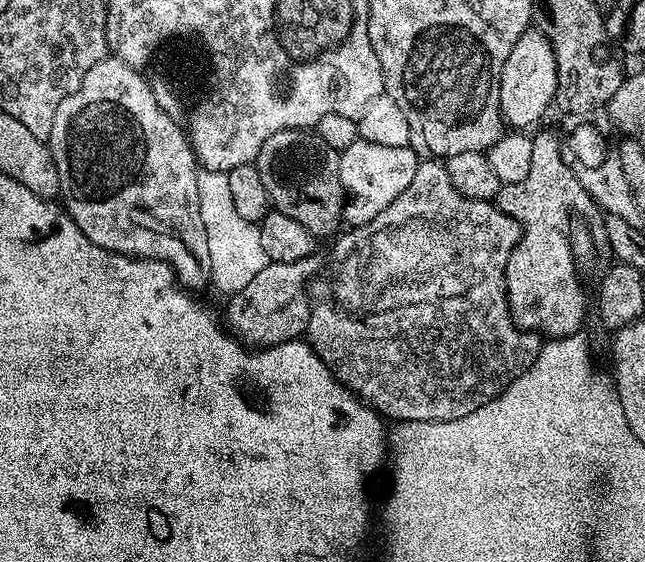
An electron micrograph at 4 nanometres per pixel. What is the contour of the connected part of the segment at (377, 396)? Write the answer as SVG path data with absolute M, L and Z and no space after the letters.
M421 159L418 170L410 186L370 222L347 229L345 236L335 237L332 257L326 260L322 271L311 281L310 322L306 339L312 349L326 362L326 366L336 378L346 385L355 396L376 409L381 416L392 422L402 420L457 420L500 396L538 358L541 337L535 332L525 332L517 328L508 309L508 291L506 290L506 262L512 253L512 247L520 241L520 224L514 222L491 200L471 200L466 198L450 182L447 167L439 159Z

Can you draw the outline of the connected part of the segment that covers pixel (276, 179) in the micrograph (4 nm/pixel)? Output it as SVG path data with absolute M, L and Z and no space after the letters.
M291 128L270 134L270 138L262 142L262 150L258 150L254 165L275 211L306 226L314 238L331 237L337 231L335 228L341 227L346 193L340 177L340 153L326 146L315 131Z

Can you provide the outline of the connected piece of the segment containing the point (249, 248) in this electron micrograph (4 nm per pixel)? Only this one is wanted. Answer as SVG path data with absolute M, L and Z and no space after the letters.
M200 168L196 173L198 206L202 214L202 226L206 230L206 242L210 246L212 284L223 294L242 290L242 286L246 286L254 274L260 273L270 263L266 250L262 250L259 227L242 218L234 206L227 176L226 172L209 168Z

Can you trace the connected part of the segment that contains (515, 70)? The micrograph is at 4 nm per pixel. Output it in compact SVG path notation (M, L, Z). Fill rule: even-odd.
M540 30L524 32L518 42L514 42L514 50L510 50L510 58L506 58L506 66L502 66L500 75L500 119L509 129L528 130L544 116L544 111L552 104L558 91L556 75L556 59L552 44Z

